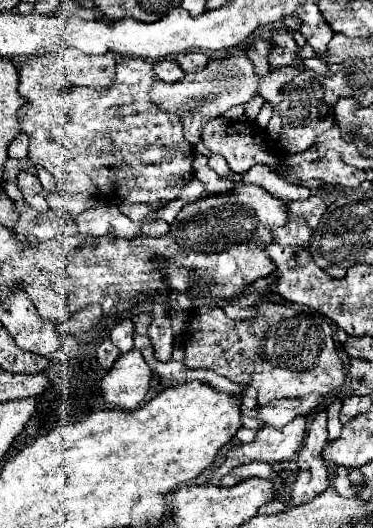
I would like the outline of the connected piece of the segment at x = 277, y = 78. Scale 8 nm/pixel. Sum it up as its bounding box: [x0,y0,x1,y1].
[149,51,301,145]

